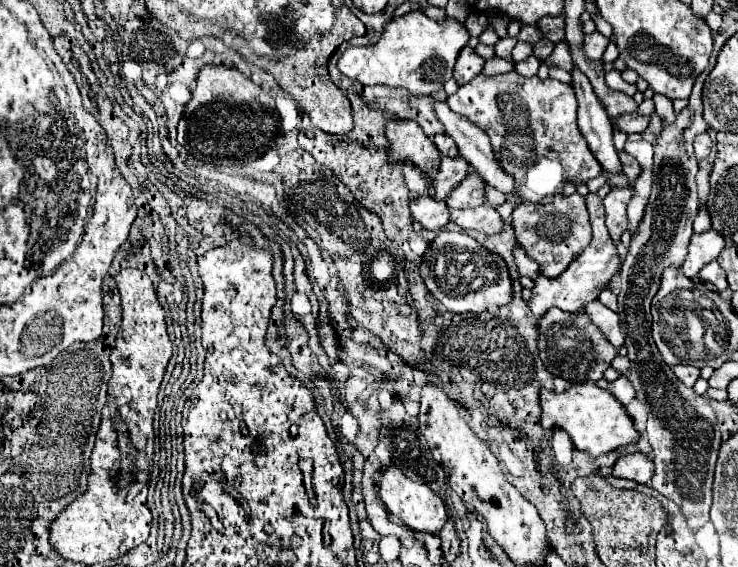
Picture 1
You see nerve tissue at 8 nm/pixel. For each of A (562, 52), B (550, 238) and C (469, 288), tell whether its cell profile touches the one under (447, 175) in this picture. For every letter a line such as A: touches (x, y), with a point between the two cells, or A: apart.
A: apart
B: apart
C: apart

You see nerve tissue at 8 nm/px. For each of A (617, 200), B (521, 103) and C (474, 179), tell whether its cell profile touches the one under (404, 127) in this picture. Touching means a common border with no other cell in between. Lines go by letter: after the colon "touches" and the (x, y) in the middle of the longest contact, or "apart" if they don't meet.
A: apart
B: apart
C: apart

